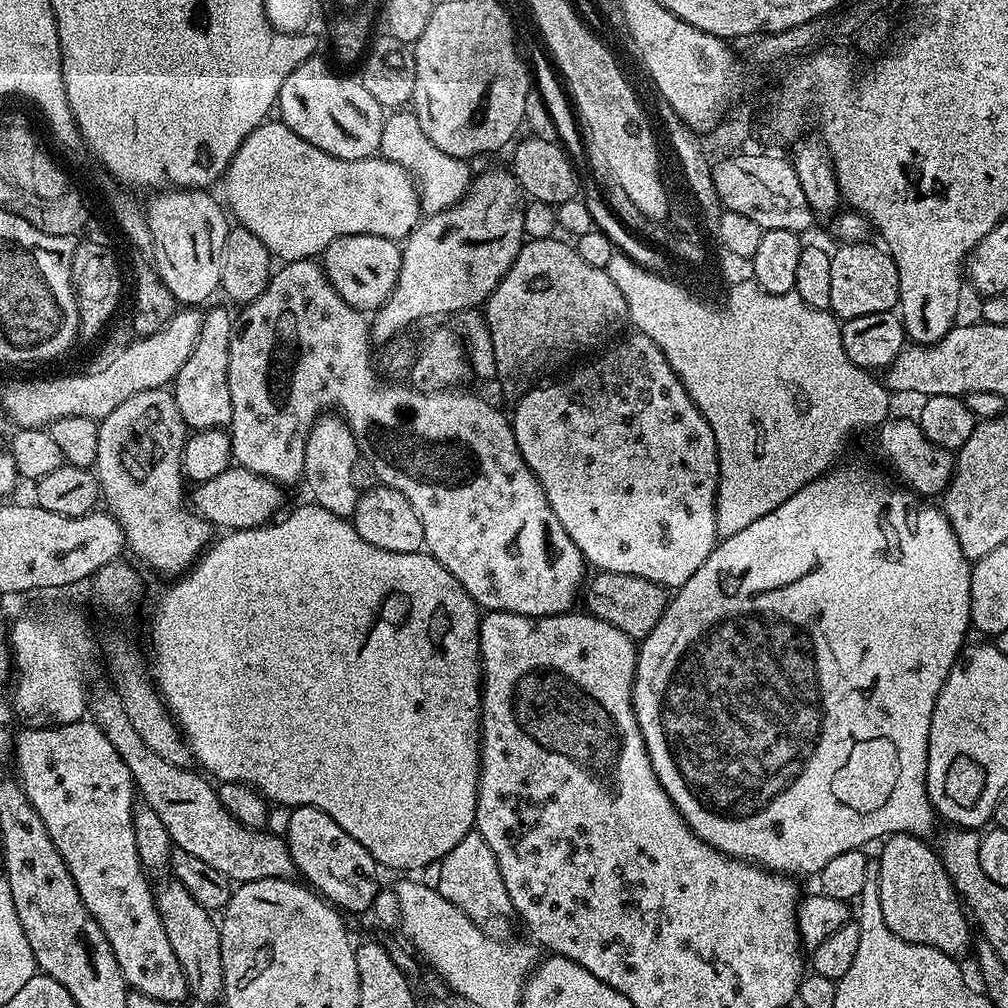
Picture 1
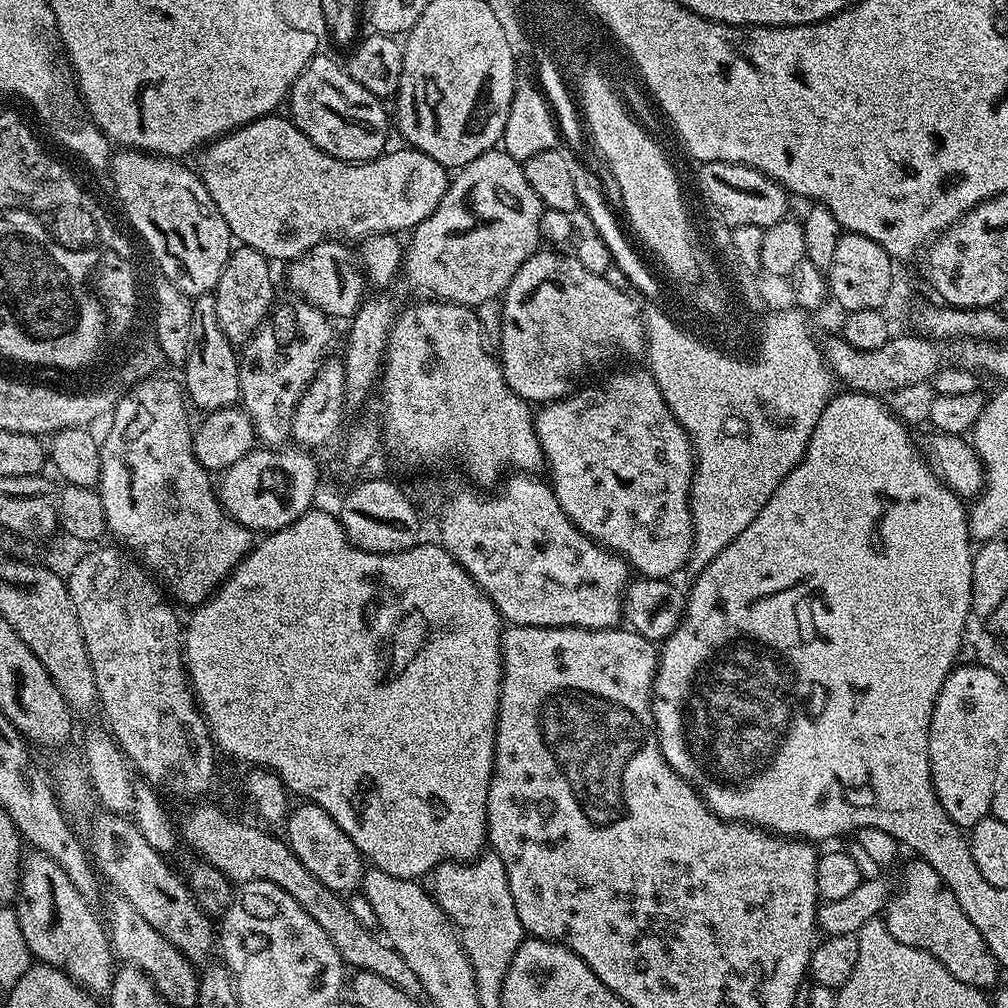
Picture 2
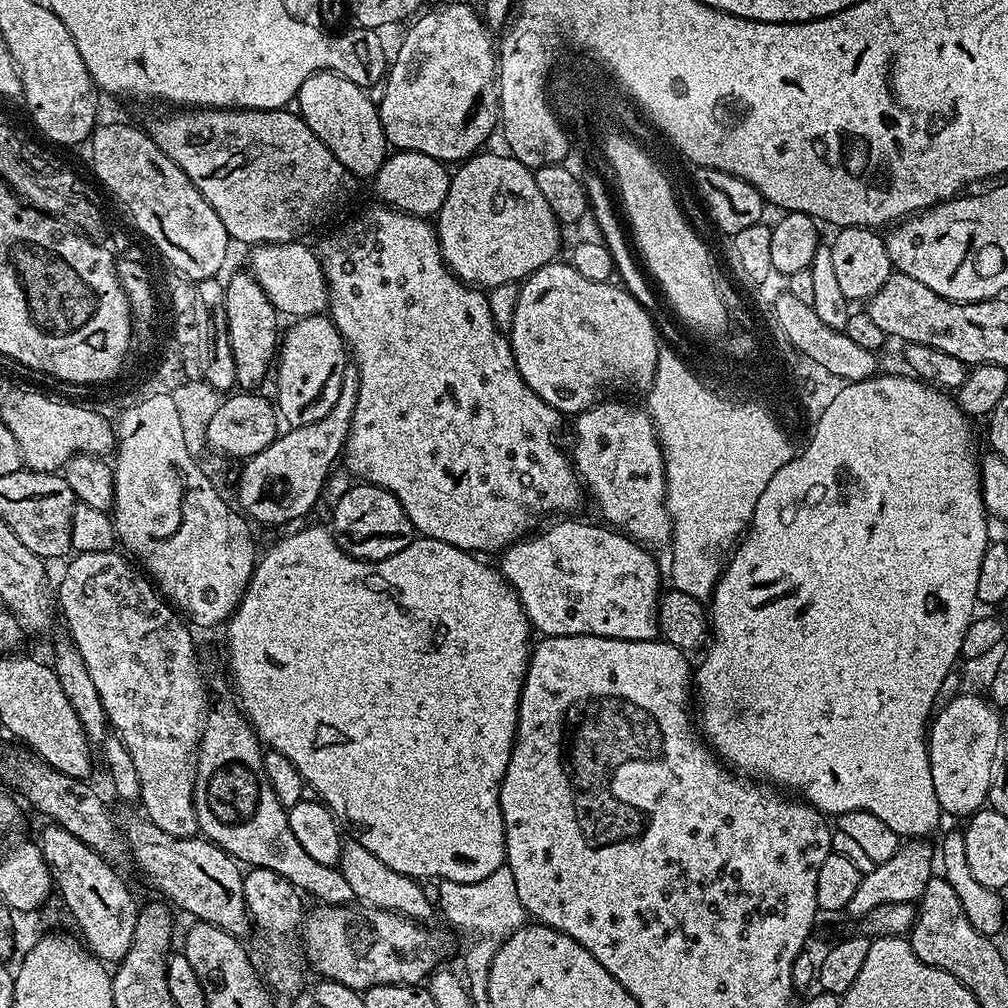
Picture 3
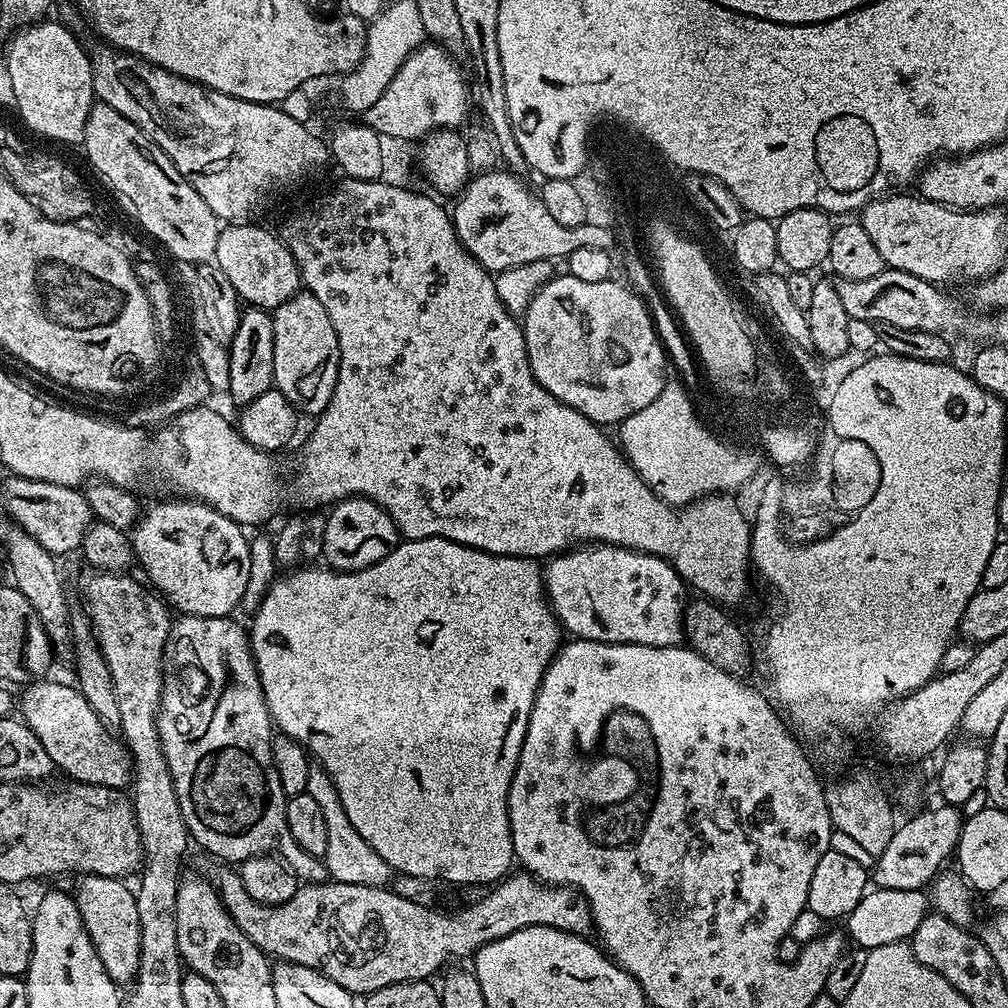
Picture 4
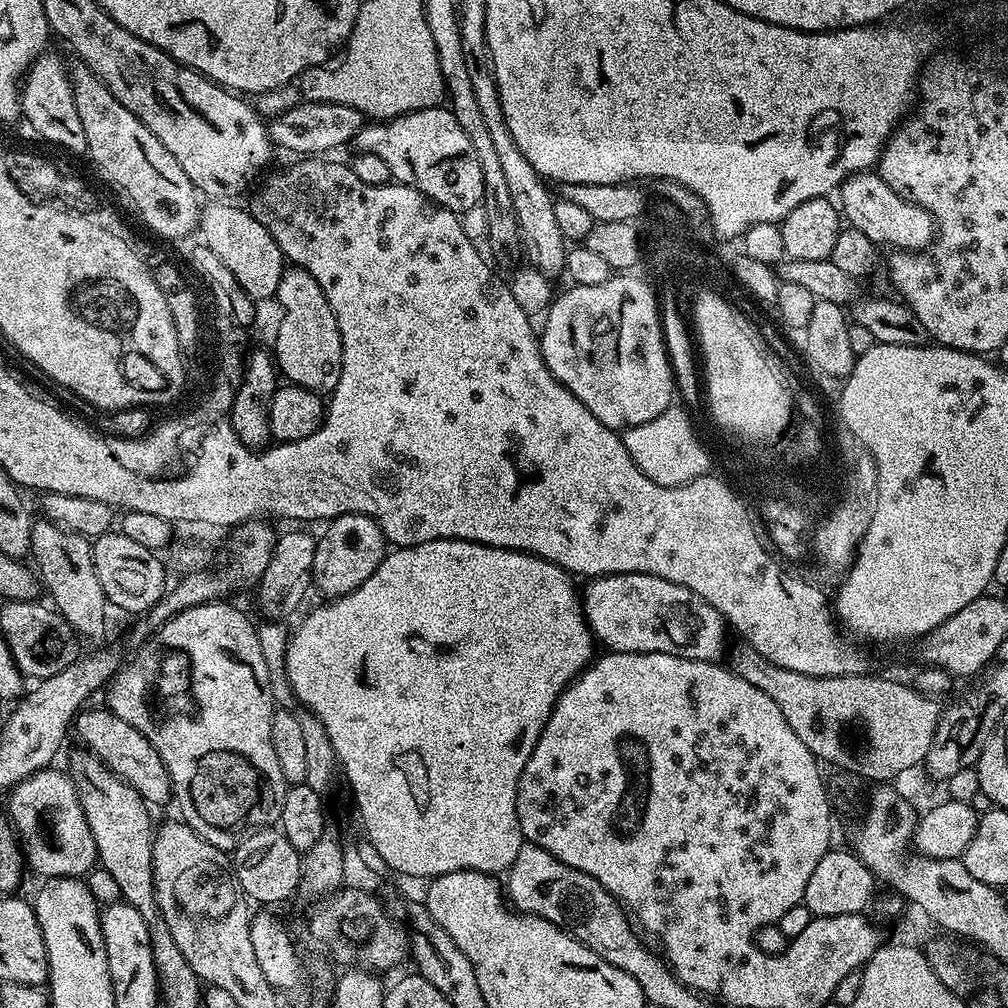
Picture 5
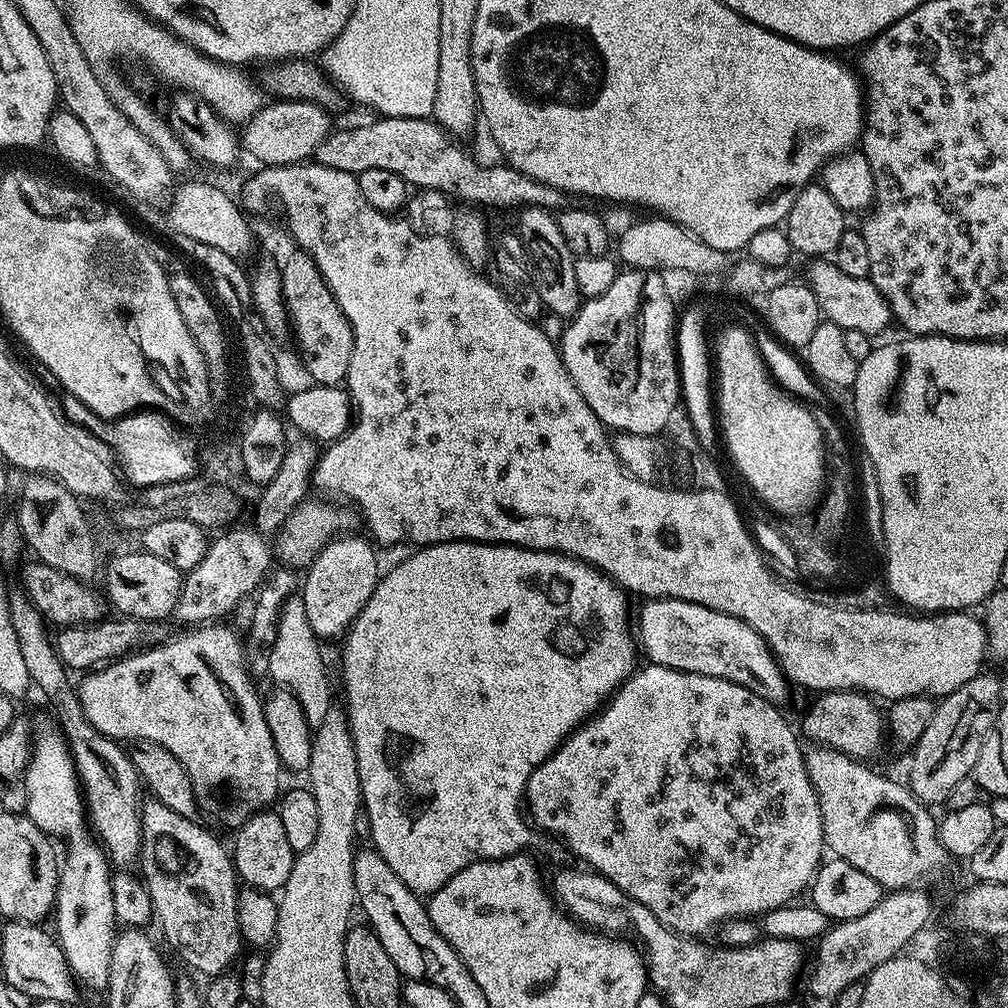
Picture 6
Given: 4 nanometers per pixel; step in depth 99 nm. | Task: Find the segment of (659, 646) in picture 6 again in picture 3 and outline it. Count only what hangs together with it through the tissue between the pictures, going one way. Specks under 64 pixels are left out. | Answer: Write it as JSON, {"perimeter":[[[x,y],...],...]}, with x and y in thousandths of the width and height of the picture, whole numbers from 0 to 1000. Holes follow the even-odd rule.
{"perimeter":[[[556,514],[545,524],[537,523],[531,530],[525,530],[510,540],[505,540],[499,545],[498,551],[495,553],[494,566],[504,579],[514,589],[514,593],[518,597],[520,607],[524,611],[524,618],[537,632],[541,631],[600,631],[601,633],[609,633],[610,635],[650,635],[655,626],[655,618],[651,610],[655,604],[655,593],[657,590],[657,582],[655,583],[655,563],[651,561],[651,556],[646,547],[638,540],[632,540],[625,532],[619,531],[618,528],[606,523],[600,522],[598,519],[582,520],[579,516],[571,516],[575,514]]]}

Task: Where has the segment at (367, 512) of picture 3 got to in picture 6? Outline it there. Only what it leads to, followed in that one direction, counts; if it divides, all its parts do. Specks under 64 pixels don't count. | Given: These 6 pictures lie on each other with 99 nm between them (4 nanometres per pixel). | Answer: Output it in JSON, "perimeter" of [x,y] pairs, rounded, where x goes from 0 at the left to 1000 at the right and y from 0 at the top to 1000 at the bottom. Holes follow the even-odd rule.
{"perimeter":[[[338,530],[328,535],[311,554],[300,571],[300,594],[304,601],[304,613],[310,628],[318,636],[340,632],[355,613],[359,601],[367,597],[373,579],[379,570],[379,563],[373,557],[374,545],[368,535]]]}

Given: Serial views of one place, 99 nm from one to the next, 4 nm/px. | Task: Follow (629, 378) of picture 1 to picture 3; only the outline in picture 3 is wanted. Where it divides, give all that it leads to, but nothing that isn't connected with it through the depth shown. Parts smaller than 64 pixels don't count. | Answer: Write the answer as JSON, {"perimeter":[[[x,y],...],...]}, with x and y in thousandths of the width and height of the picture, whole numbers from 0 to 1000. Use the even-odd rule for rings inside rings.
{"perimeter":[[[615,395],[596,396],[588,405],[574,410],[567,421],[567,444],[565,455],[575,479],[581,485],[585,496],[595,507],[594,515],[621,532],[627,533],[632,540],[652,546],[667,538],[667,515],[661,502],[661,474],[659,473],[659,448],[651,434],[651,424],[638,404],[618,401]]]}

